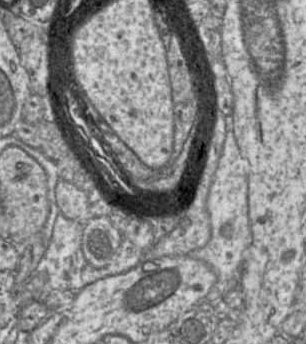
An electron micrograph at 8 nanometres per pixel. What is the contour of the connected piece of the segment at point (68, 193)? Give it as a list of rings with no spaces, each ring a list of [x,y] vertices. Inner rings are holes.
[[[63,179],[56,185],[55,195],[60,212],[71,220],[80,220],[91,205],[85,191]]]

